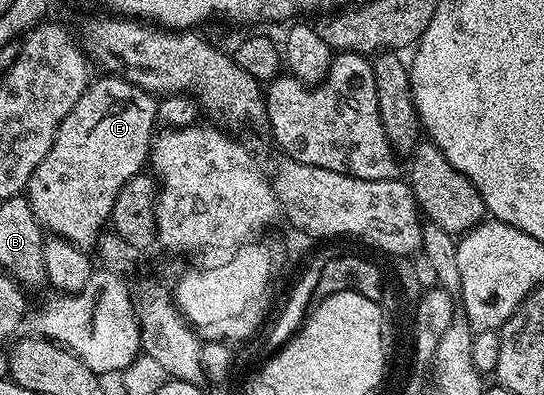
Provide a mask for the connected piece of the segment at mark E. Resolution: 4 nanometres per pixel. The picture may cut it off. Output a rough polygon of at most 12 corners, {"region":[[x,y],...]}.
{"region":[[91,82],[24,192],[83,249],[147,166],[158,99]]}

